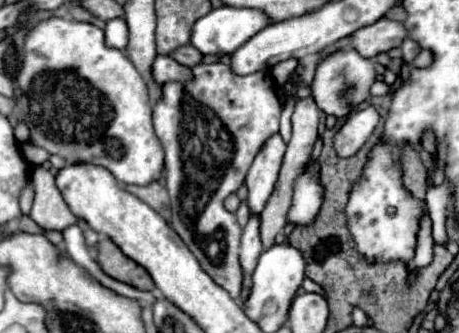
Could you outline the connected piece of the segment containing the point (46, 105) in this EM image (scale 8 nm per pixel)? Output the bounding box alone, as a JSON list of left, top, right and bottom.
[16,17,164,185]

